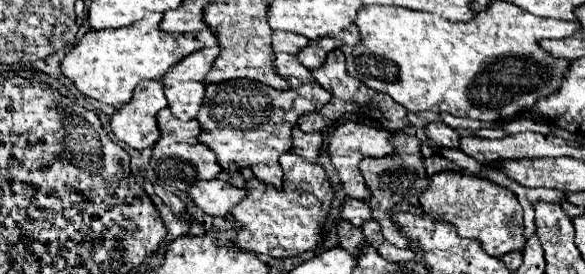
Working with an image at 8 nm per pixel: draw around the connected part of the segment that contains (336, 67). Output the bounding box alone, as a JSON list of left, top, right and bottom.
[298,50,410,132]

